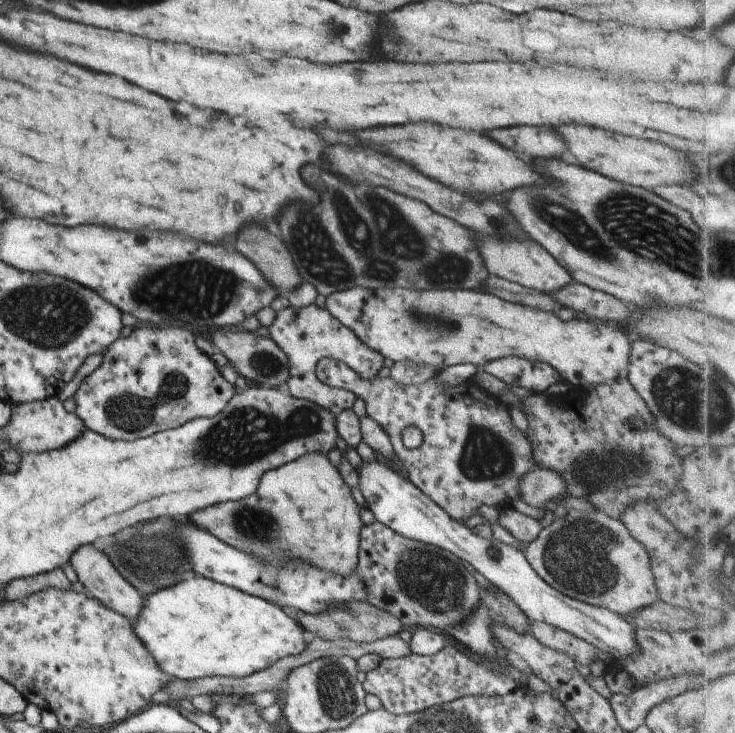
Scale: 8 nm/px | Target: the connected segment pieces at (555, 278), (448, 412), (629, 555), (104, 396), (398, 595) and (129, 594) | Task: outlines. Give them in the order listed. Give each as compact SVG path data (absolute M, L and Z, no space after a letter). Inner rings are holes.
M479 236L479 252L485 262L485 268L491 272L491 275L501 277L502 279L515 282L524 287L548 294L553 290L561 291L563 286L571 284L571 276L549 256L541 246L535 246L533 242L501 242L497 238L483 238Z
M321 357L317 361L315 376L319 382L331 388L353 391L355 396L363 400L366 416L381 426L382 432L389 436L394 456L403 465L409 482L459 524L463 525L466 518L477 514L477 509L481 506L495 506L499 510L509 506L513 502L511 497L516 498L519 478L535 467L529 441L511 422L508 407L475 384L471 378L456 386L443 386L435 377L418 385L397 384L389 376L359 378L349 366L331 357ZM411 426L421 432L422 440L409 446L405 442L405 434Z
M567 508L566 516L555 518L549 526L544 526L535 540L521 546L521 551L529 566L549 586L575 600L607 608L620 617L629 614L631 610L635 612L637 608L645 608L659 601L647 551L629 534L619 520L601 511Z
M137 324L128 336L117 337L102 354L101 364L81 378L75 394L75 416L85 428L117 441L134 441L181 426L185 421L212 417L231 400L234 385L226 382L213 361L193 342L189 330L176 326Z
M377 520L369 524L363 523L361 526L356 571L367 590L366 601L397 618L403 628L412 629L423 626L447 631L461 624L465 618L469 618L479 602L480 586L455 554L437 548L433 544L405 538Z
M81 546L81 550L75 550L69 558L69 564L73 566L75 574L79 574L79 584L83 586L85 594L95 598L109 607L111 610L126 617L130 622L141 612L143 604L142 594L134 589L123 576L119 576L117 570L111 566L105 554L97 552L93 546Z

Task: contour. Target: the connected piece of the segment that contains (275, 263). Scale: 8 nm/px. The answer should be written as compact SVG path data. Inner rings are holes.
M247 226L237 232L233 246L237 252L249 258L249 262L253 262L257 270L261 270L261 276L271 286L277 286L279 296L285 296L286 292L295 290L301 284L289 252L271 232L257 226Z

